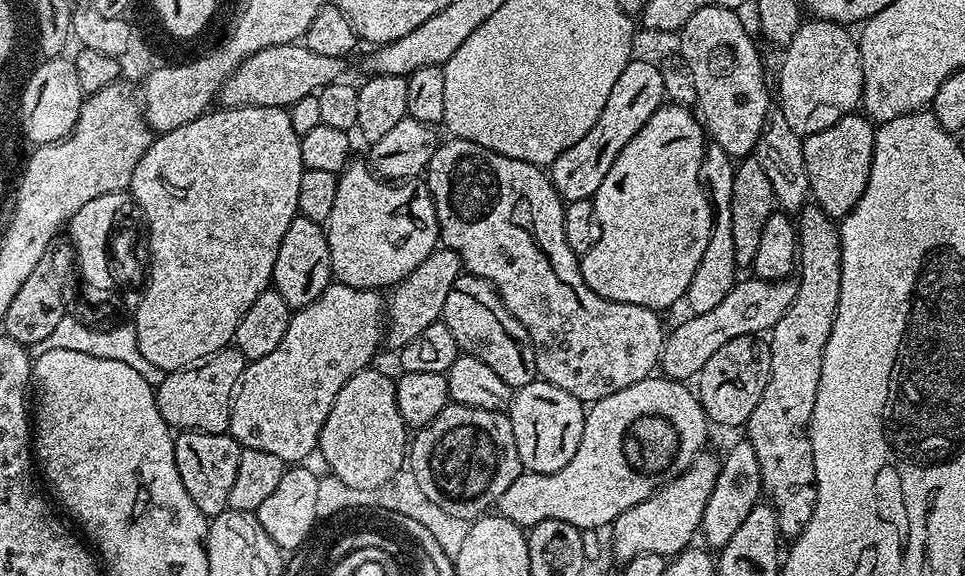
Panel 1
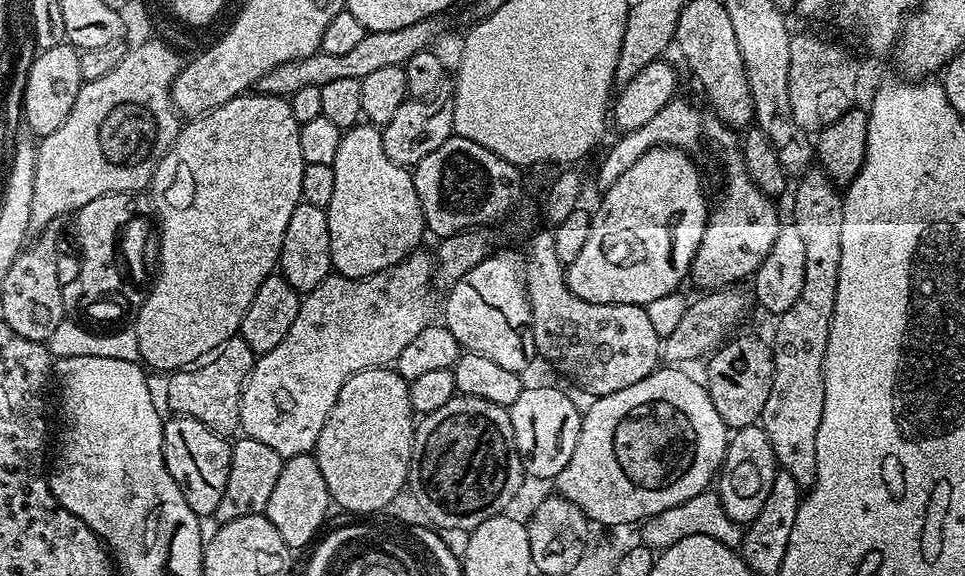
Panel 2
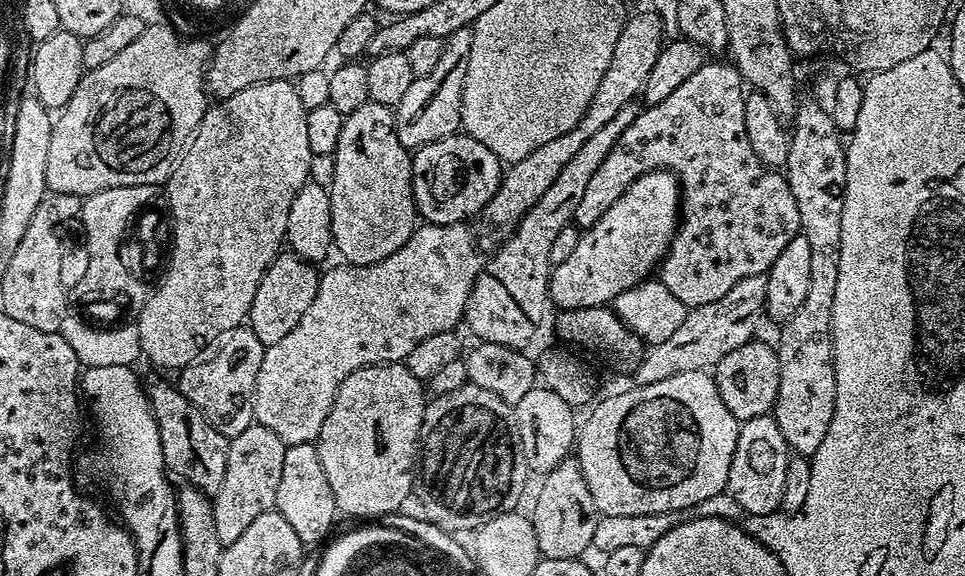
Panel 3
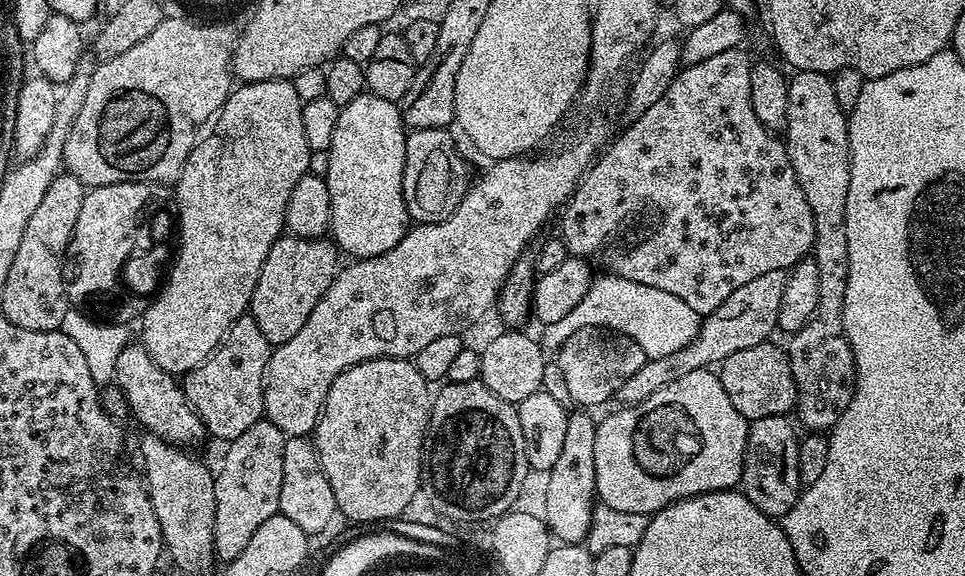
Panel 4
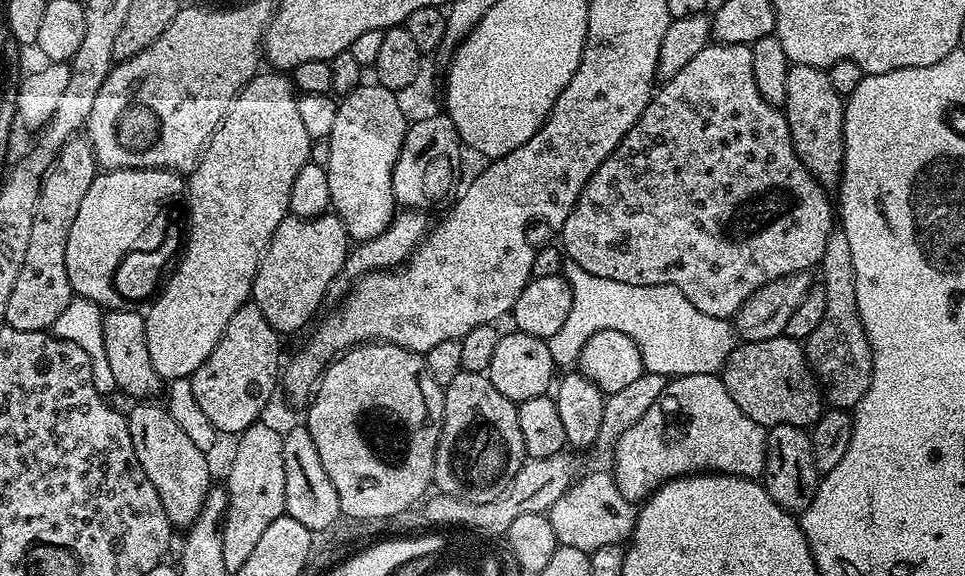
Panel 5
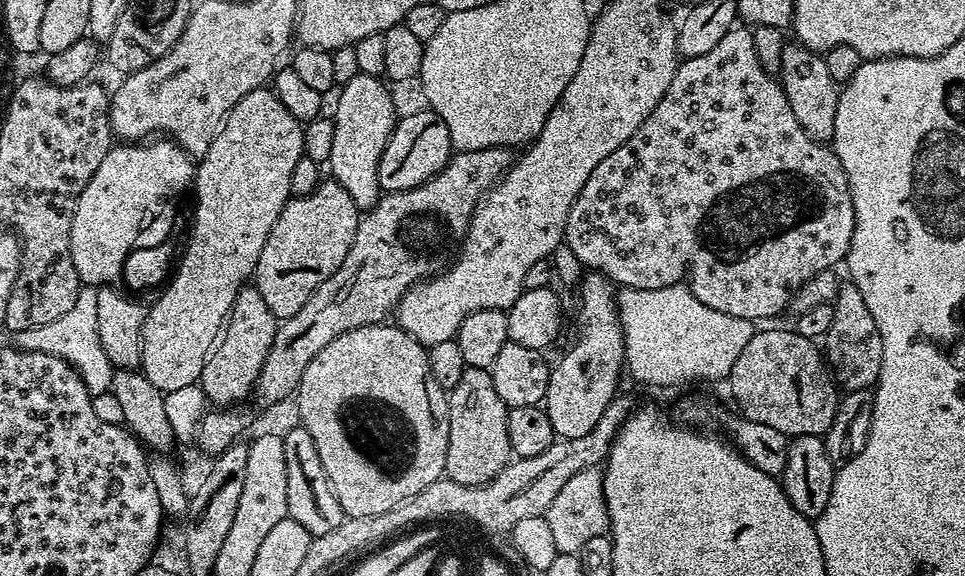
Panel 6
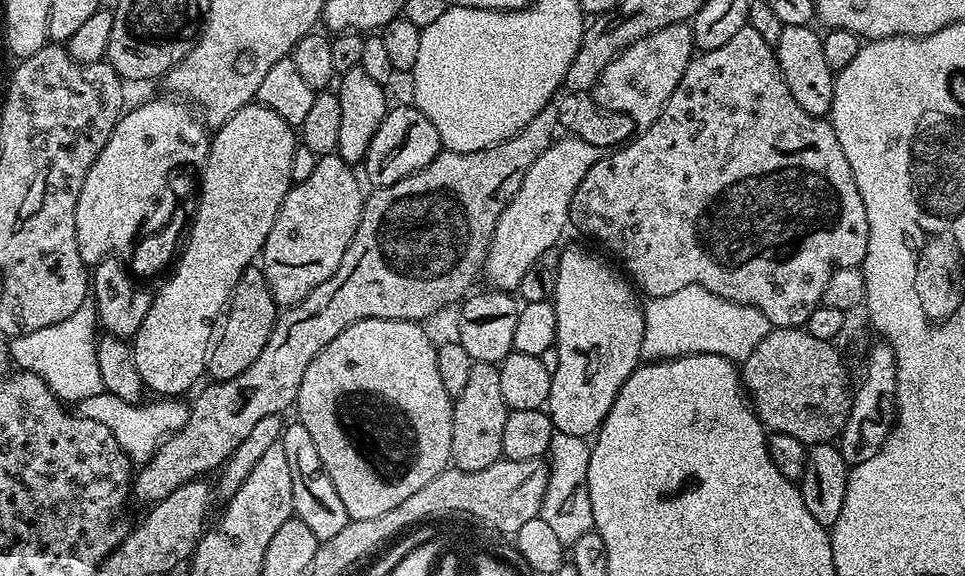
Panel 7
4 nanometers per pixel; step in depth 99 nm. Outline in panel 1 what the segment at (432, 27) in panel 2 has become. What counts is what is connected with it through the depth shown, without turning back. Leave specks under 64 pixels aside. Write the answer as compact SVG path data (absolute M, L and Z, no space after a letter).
M303 43L270 46L266 50L258 50L258 54L248 56L227 78L218 93L218 100L226 108L244 108L250 106L270 106L288 110L292 104L307 96L315 96L327 84L335 84L341 79L345 61L338 57L326 57L312 53Z

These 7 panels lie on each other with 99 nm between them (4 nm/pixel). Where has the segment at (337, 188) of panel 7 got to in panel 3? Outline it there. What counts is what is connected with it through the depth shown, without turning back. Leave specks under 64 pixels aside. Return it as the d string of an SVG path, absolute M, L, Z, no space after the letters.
M281 254L262 274L262 282L258 282L258 290L254 293L254 302L248 311L247 327L254 330L254 338L265 346L278 342L298 326L298 318L306 314L310 302L314 302L314 294L318 294L320 276L311 263L300 260L293 254Z

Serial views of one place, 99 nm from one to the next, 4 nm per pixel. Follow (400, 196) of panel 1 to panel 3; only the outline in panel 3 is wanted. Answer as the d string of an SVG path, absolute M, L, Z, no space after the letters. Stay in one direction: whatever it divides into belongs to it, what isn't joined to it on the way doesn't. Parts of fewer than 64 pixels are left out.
M384 104L358 106L354 114L343 117L336 151L332 154L334 178L330 187L332 199L332 243L349 264L382 262L412 237L418 227L416 200L412 196L412 156L396 137L396 117Z

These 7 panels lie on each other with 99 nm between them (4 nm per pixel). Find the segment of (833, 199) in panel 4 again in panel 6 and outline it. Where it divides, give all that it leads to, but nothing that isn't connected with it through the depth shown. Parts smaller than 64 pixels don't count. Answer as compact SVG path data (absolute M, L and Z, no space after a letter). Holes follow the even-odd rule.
M799 42L785 43L778 79L784 85L784 93L790 102L790 110L794 110L794 118L798 118L808 137L821 142L831 141L834 134L834 114L838 114L840 88L834 78L830 78L830 70L826 70L823 55L811 52ZM851 282L841 283L831 305L834 322L830 322L830 330L822 338L822 351L834 373L834 379L841 389L848 392L871 389L882 370L882 334L878 334L874 314L866 310L862 290L858 290L858 286Z

